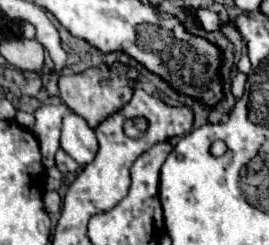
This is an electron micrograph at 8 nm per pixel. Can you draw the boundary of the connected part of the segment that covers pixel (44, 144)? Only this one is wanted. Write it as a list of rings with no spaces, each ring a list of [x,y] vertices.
[[[38,106],[36,112],[34,112],[34,116],[36,116],[34,134],[40,142],[42,164],[46,168],[56,166],[54,154],[60,148],[60,126],[62,126],[62,118],[68,112],[70,110],[66,106]]]

